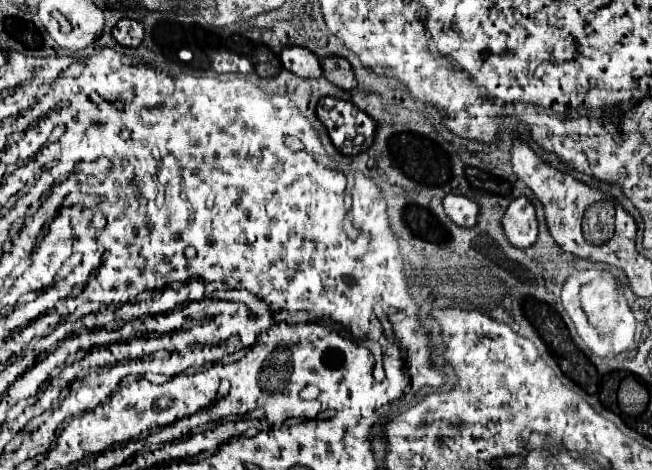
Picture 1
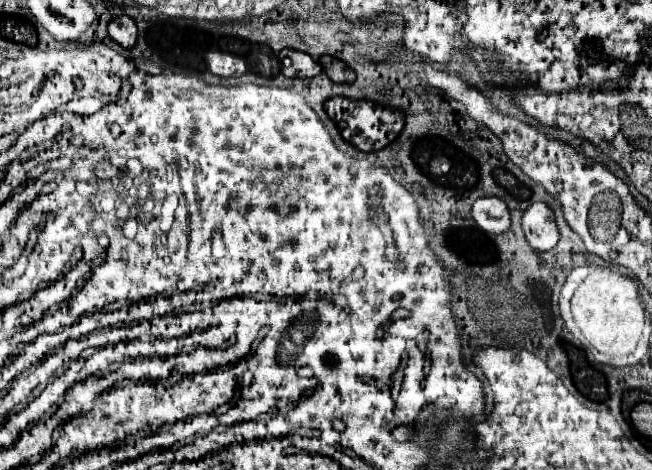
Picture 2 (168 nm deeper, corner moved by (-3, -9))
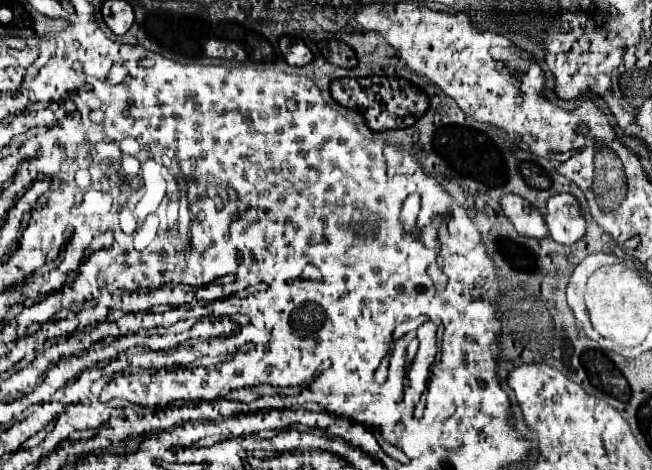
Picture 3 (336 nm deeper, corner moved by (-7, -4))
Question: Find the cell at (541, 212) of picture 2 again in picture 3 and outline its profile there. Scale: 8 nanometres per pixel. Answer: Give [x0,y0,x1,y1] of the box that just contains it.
[546,193,586,245]

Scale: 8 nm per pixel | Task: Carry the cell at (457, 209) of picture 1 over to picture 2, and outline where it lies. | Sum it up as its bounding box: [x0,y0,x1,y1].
[470,198,510,234]

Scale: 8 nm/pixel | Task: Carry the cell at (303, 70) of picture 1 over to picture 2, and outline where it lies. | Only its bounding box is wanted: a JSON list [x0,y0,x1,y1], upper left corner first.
[280,48,322,78]

